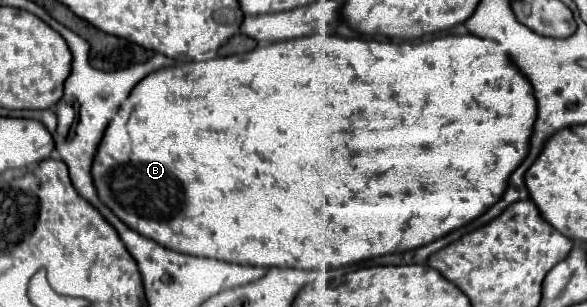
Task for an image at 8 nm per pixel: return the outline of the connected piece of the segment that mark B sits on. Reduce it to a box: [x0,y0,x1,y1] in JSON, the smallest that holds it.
[93,35,537,269]

